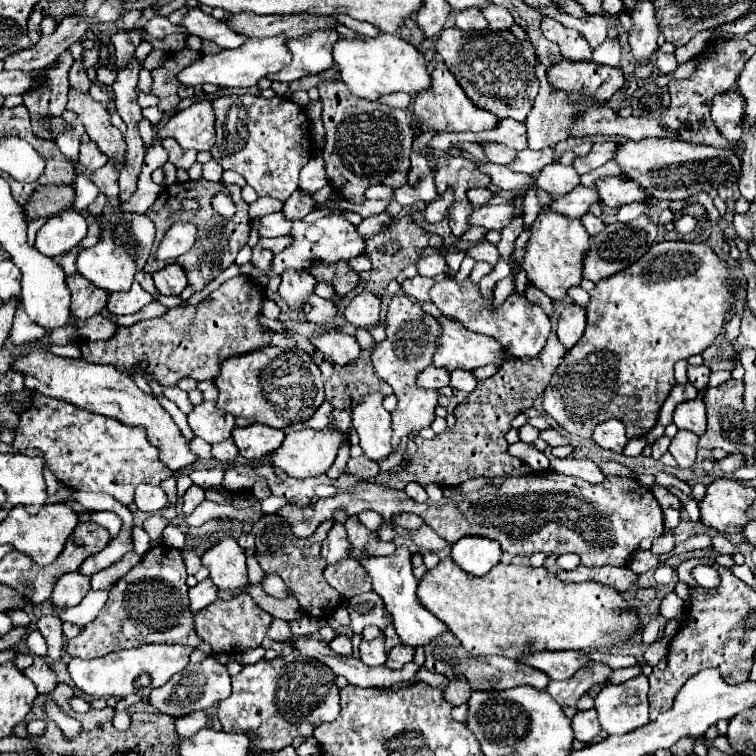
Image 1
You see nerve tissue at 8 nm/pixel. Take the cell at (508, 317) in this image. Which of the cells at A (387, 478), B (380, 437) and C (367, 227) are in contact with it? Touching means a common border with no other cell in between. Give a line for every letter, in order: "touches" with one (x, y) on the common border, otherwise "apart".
A: touches (539, 353)
B: apart
C: apart

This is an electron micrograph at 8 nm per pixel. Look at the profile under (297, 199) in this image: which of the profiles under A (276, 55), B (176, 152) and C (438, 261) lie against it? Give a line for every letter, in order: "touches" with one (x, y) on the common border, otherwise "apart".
A: apart
B: apart
C: apart

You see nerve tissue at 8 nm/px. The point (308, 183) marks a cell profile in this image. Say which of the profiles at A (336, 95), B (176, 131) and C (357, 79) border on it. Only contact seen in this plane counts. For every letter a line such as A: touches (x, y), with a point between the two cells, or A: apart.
A: touches (325, 166)
B: apart
C: apart

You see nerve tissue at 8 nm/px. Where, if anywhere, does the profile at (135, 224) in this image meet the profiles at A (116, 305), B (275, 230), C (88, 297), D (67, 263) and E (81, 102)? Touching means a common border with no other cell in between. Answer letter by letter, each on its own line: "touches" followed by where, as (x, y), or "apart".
A: touches (123, 291)
B: apart
C: touches (91, 282)
D: touches (76, 259)
E: touches (114, 163)

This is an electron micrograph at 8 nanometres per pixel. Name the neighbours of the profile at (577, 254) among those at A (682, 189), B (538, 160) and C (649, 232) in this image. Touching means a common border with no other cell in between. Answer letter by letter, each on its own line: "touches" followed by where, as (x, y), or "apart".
A: apart
B: apart
C: touches (584, 257)

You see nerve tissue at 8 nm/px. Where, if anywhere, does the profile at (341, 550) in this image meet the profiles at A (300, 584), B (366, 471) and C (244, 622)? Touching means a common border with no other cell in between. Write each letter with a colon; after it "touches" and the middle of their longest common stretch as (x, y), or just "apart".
A: touches (322, 542)
B: apart
C: apart

